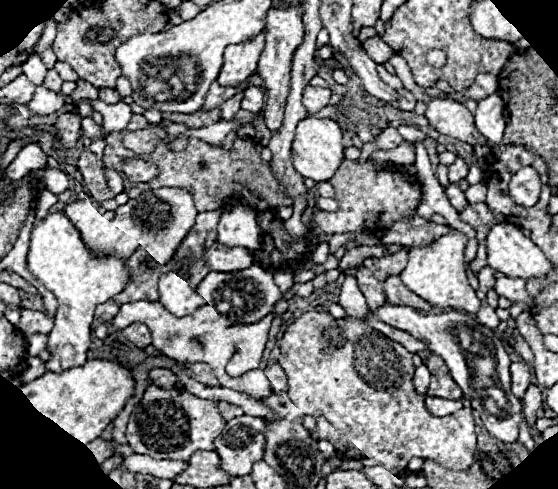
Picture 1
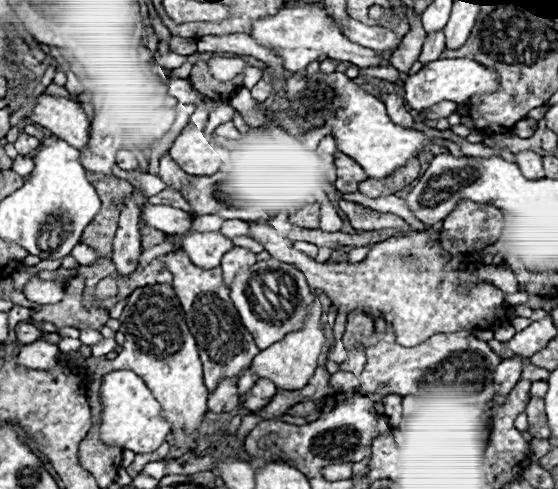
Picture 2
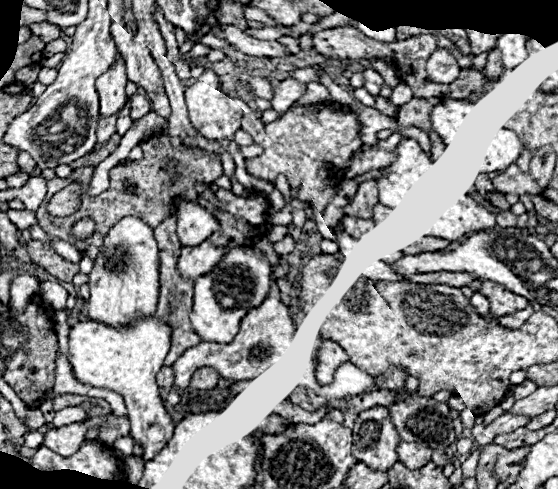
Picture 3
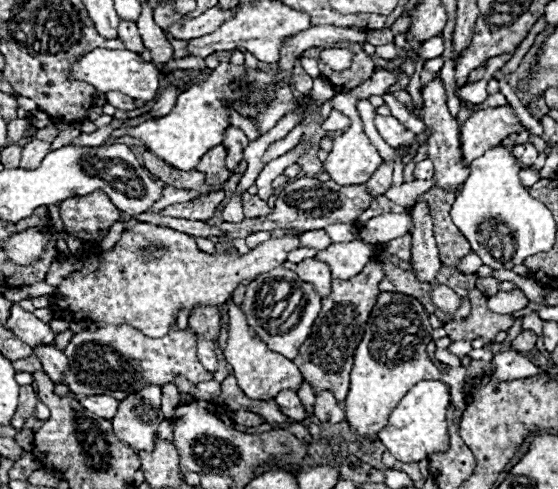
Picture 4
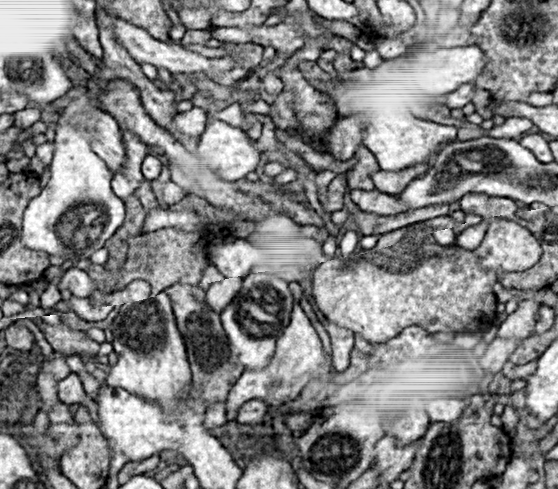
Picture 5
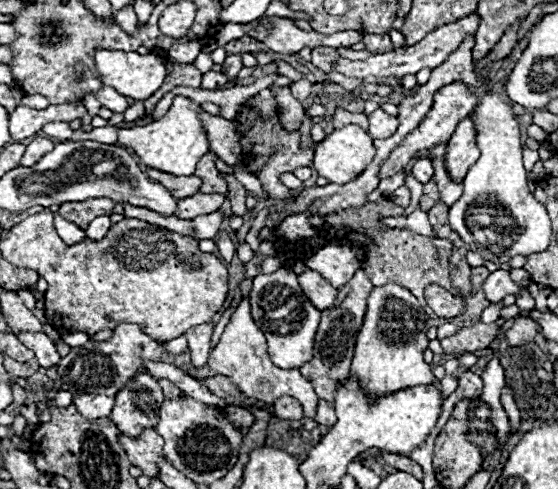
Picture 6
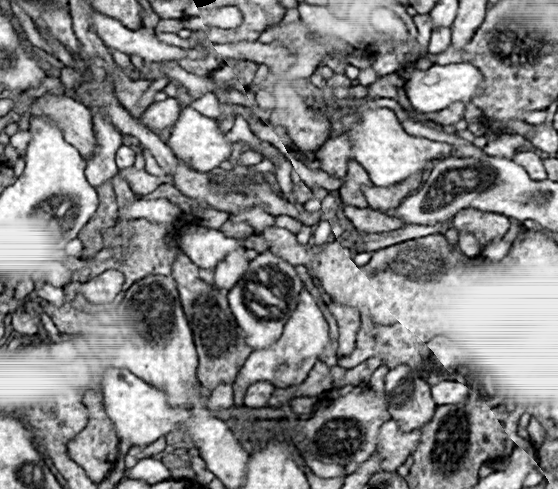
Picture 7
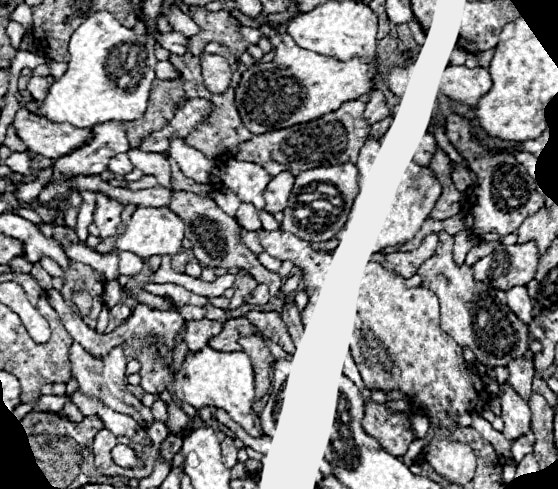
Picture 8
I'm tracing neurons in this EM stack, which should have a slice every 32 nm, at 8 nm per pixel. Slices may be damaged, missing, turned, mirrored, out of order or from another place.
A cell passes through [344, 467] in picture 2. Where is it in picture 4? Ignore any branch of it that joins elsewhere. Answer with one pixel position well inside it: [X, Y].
[219, 483]

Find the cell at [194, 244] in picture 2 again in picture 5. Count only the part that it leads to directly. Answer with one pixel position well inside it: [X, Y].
[235, 258]

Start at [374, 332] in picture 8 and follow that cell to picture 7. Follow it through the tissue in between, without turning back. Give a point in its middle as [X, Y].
[420, 289]

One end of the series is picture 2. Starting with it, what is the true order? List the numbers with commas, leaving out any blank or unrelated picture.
2, 4, 8, 7, 5, 6, 1, 3

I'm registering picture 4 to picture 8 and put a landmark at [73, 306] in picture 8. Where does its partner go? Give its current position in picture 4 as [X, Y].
[338, 46]

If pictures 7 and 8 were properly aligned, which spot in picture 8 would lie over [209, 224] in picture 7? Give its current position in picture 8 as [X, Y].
[233, 198]

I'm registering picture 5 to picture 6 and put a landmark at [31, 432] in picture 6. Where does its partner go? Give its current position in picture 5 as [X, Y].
[509, 435]

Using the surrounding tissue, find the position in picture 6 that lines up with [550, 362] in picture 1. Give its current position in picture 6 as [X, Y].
[29, 117]

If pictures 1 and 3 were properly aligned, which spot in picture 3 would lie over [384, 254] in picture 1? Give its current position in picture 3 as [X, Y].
[353, 191]

